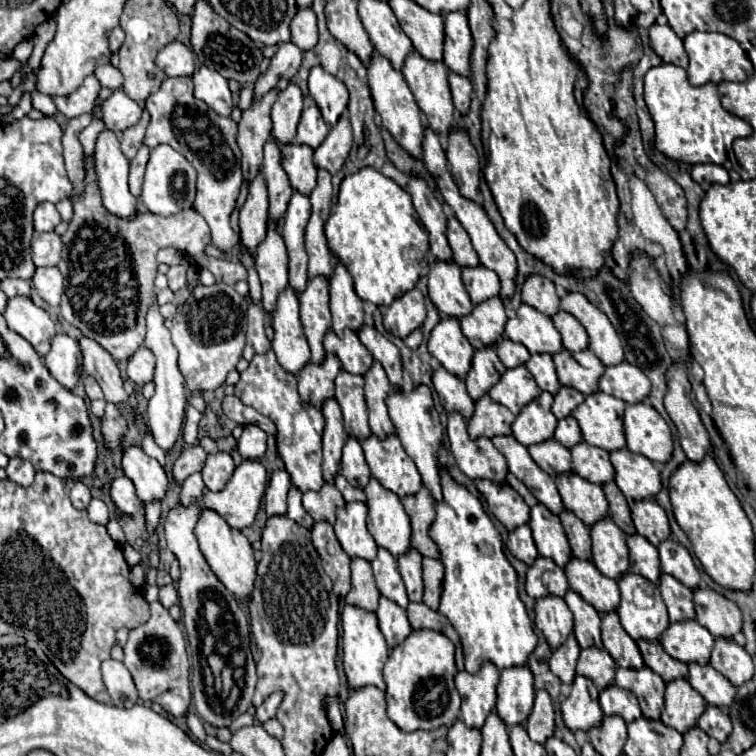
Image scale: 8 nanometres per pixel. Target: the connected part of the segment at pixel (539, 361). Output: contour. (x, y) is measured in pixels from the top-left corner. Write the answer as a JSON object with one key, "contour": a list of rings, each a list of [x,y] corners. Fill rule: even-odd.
{"contour":[[[532,355],[530,361],[526,363],[528,371],[532,373],[534,381],[538,383],[538,387],[542,391],[548,391],[550,395],[556,395],[556,391],[560,389],[560,381],[556,377],[556,369],[554,369],[554,363],[552,363],[552,357],[550,355]]]}

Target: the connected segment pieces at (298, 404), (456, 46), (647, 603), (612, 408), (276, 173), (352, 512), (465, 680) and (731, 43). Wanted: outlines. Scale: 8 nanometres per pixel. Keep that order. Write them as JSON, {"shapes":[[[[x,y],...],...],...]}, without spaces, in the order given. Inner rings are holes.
{"shapes":[[[[272,349],[256,355],[250,361],[250,367],[240,375],[236,393],[240,395],[240,401],[244,405],[250,405],[252,409],[270,417],[276,423],[278,453],[286,465],[286,471],[292,477],[292,485],[296,485],[300,491],[308,491],[308,489],[318,491],[324,485],[324,479],[322,479],[324,417],[320,407],[314,407],[300,399],[296,389],[296,377],[280,367]]],[[[464,11],[448,13],[444,19],[446,41],[444,41],[444,63],[450,71],[470,77],[470,55],[472,55],[472,33]]],[[[634,573],[624,575],[618,585],[622,595],[618,615],[626,633],[634,641],[648,639],[658,643],[670,623],[664,601],[660,599],[660,589]]],[[[602,391],[588,395],[582,405],[574,409],[574,419],[578,421],[584,441],[606,451],[624,449],[624,407],[622,399],[606,395]]],[[[268,139],[264,145],[264,165],[262,165],[268,195],[270,195],[270,219],[282,219],[288,199],[292,197],[292,187],[286,171],[280,165],[280,145],[274,139]]],[[[360,501],[346,503],[340,511],[336,511],[334,531],[342,549],[350,557],[362,557],[372,561],[372,557],[376,557],[378,547],[372,535],[368,535],[366,517],[368,517],[366,503]]],[[[484,661],[476,675],[468,671],[458,671],[454,681],[456,689],[462,695],[462,711],[460,717],[468,727],[480,729],[488,717],[488,713],[496,705],[496,685],[500,679],[500,671],[494,663]]],[[[694,31],[684,39],[686,53],[690,57],[688,67],[688,81],[692,85],[704,85],[708,81],[722,83],[722,81],[744,81],[752,75],[752,63],[746,55],[746,51],[728,35],[722,33],[700,33]]]]}

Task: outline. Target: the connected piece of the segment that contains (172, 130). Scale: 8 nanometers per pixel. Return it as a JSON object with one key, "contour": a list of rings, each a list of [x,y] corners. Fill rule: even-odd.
{"contour":[[[168,77],[164,79],[164,83],[160,85],[158,91],[154,91],[148,99],[146,99],[146,109],[150,111],[152,119],[150,125],[146,129],[146,137],[144,143],[154,149],[156,145],[170,145],[174,147],[178,153],[182,153],[198,171],[198,193],[196,193],[196,201],[194,201],[194,209],[206,219],[206,223],[212,229],[212,245],[218,247],[222,253],[232,251],[238,245],[238,235],[232,231],[230,227],[230,213],[236,207],[236,199],[240,195],[240,185],[244,181],[242,171],[240,171],[240,149],[236,145],[236,123],[230,117],[222,117],[216,115],[216,111],[212,111],[204,101],[196,99],[192,93],[192,79],[190,77]]]}

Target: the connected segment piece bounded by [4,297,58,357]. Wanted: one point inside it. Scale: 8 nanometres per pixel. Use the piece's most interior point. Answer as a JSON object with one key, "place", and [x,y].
{"place":[32,322]}

